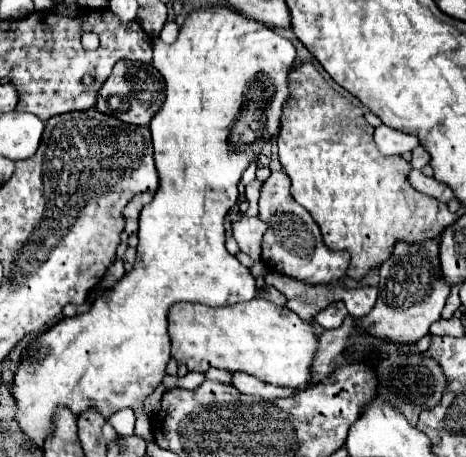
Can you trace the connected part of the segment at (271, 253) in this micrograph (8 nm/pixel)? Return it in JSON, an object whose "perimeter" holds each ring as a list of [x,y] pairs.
{"perimeter":[[[283,170],[271,172],[271,176],[265,180],[261,188],[259,218],[269,224],[269,230],[265,232],[263,240],[261,260],[265,262],[267,270],[285,274],[295,280],[303,280],[307,284],[327,284],[337,278],[343,278],[347,274],[349,254],[345,250],[333,252],[325,246],[321,230],[315,224],[313,216],[309,214],[309,210],[305,210],[301,204],[295,202],[289,188],[291,180]]]}

